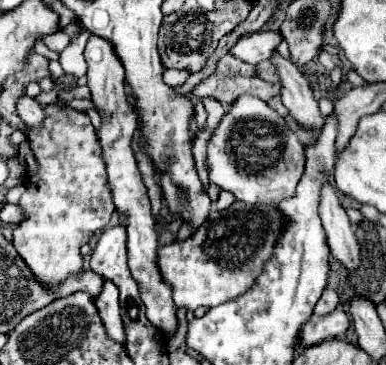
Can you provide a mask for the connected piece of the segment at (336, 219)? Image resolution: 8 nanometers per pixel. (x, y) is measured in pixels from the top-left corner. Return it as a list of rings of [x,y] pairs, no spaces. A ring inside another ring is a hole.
[[[324,182],[320,188],[320,206],[318,214],[322,218],[324,230],[328,234],[328,246],[336,260],[340,260],[348,270],[354,270],[360,262],[360,250],[358,240],[354,236],[354,230],[350,226],[350,220],[340,206],[338,194],[332,186],[332,182]]]

